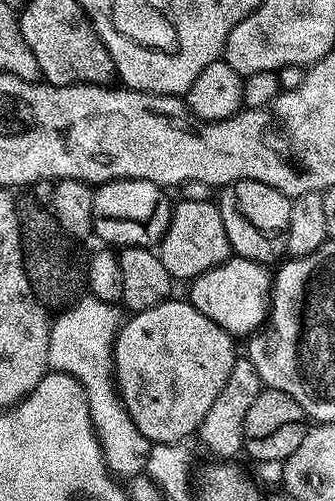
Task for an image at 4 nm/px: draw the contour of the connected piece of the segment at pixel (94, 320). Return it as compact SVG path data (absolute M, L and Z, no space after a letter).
M91 295L81 296L63 311L55 314L50 325L48 364L55 372L69 373L86 391L90 419L100 440L109 473L117 478L141 476L147 467L147 457L153 447L134 427L119 398L114 382L114 344L118 332L115 304L99 301Z

